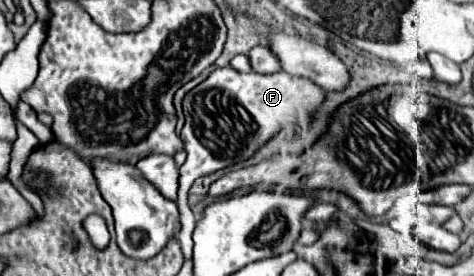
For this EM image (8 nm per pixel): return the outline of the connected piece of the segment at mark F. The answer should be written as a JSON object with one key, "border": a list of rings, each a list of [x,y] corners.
{"border":[[[216,68],[202,84],[190,90],[184,98],[186,124],[182,128],[182,142],[188,154],[186,162],[180,166],[180,190],[178,208],[181,230],[177,236],[184,260],[192,258],[192,232],[196,226],[193,212],[188,206],[188,192],[196,178],[212,174],[216,170],[228,168],[234,162],[250,158],[264,142],[284,130],[284,138],[294,132],[294,126],[310,120],[312,114],[324,102],[324,90],[310,80],[292,78],[286,72],[276,72],[270,76],[260,76],[256,72],[236,72],[234,68]]]}

